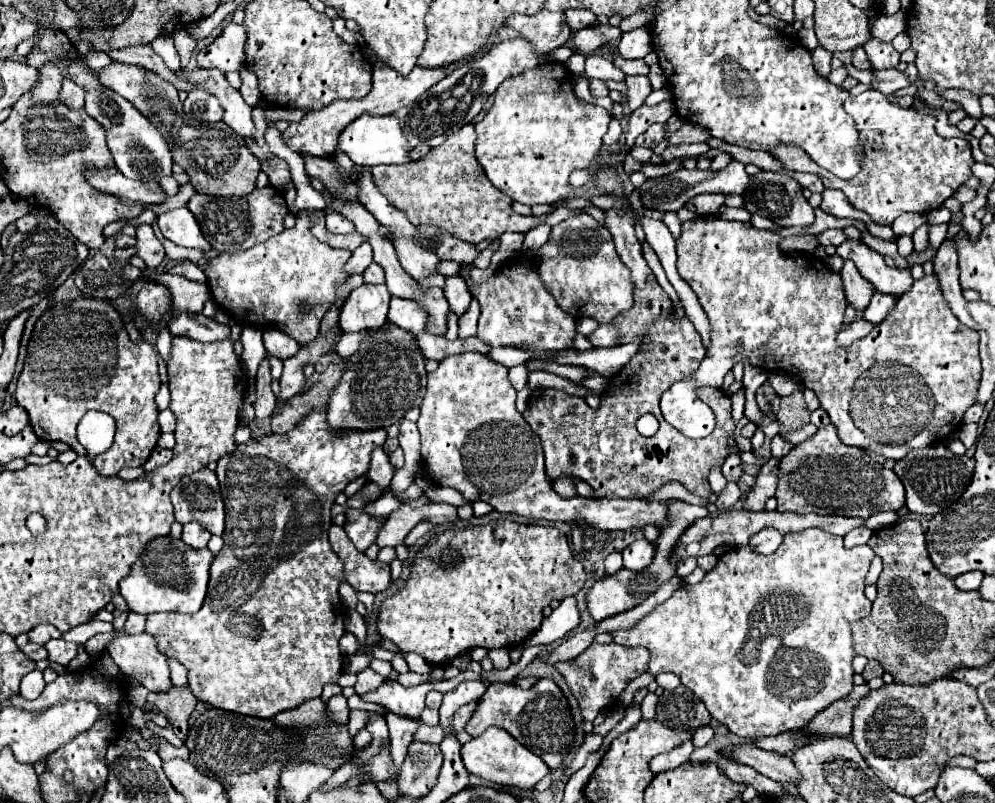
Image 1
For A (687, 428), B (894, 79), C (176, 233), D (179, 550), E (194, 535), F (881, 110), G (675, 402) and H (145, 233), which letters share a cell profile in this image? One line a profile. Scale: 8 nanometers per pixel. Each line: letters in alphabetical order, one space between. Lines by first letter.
A G
B
C
D
E
F
H

